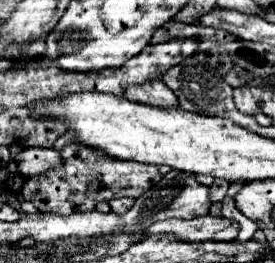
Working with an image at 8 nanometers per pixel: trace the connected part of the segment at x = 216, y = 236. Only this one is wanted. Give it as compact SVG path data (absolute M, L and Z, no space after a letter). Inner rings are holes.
M199 216L193 220L163 220L153 224L145 236L151 234L163 234L163 232L171 232L175 234L179 240L185 242L207 242L207 240L225 240L231 242L237 238L239 234L239 224L227 218L213 218L213 216Z

